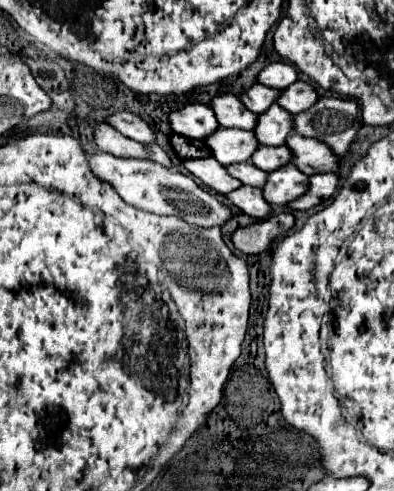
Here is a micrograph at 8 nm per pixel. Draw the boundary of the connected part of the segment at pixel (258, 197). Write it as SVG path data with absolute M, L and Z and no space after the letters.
M242 186L234 192L230 192L228 198L234 206L238 206L242 212L246 212L248 216L254 216L254 218L266 218L274 208L274 204L266 204L262 190L252 188L252 186Z

